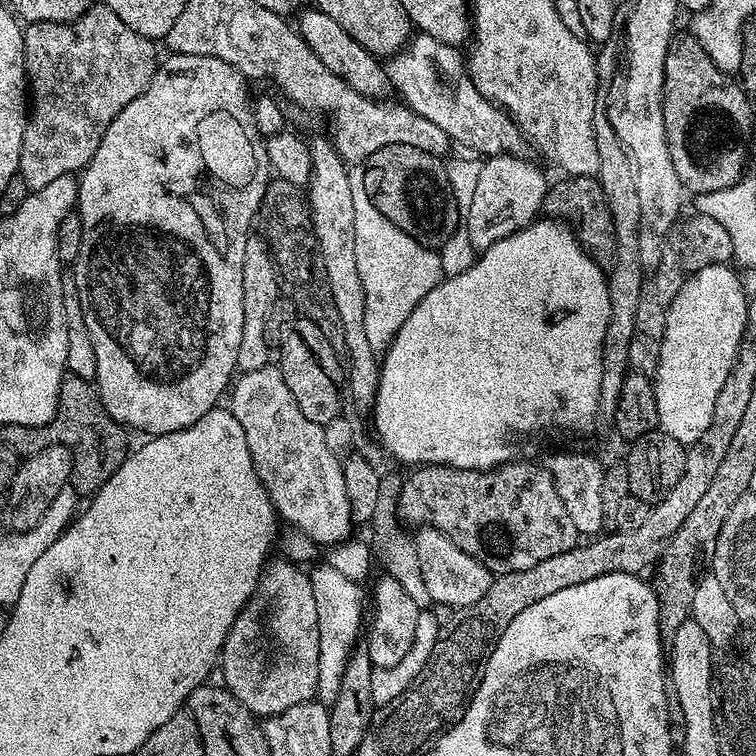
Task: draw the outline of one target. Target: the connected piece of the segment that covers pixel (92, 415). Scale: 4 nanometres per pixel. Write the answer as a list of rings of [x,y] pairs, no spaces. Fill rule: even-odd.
[[[71,374],[65,375],[58,394],[56,416],[48,425],[53,437],[58,436],[60,440],[65,440],[65,443],[72,444],[74,480],[70,486],[84,498],[91,497],[111,478],[114,470],[122,466],[130,451],[129,433],[124,425],[110,418],[106,406],[102,406],[100,391],[91,380],[83,380]]]

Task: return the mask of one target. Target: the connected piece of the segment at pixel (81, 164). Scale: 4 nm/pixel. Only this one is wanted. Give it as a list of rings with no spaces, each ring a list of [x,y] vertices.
[[[96,2],[76,20],[67,24],[58,22],[31,21],[23,29],[24,71],[26,84],[30,89],[30,111],[28,125],[22,134],[19,176],[29,190],[50,186],[63,176],[79,173],[90,162],[102,134],[114,122],[124,108],[128,107],[138,94],[148,88],[158,67],[156,48],[149,37],[138,34],[110,10],[107,3]]]

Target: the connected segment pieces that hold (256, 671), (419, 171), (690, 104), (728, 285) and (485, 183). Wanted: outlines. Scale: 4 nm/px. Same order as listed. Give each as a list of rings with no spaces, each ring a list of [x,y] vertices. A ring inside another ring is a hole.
[[[269,559],[268,563],[265,564],[258,586],[254,590],[254,594],[246,602],[244,609],[238,614],[238,618],[226,638],[224,651],[221,652],[218,661],[218,672],[224,675],[224,680],[222,679],[223,687],[227,688],[230,694],[234,694],[234,698],[238,698],[238,702],[242,702],[242,706],[246,706],[246,710],[250,710],[253,716],[257,718],[277,716],[286,710],[290,710],[290,706],[309,703],[316,696],[316,687],[318,686],[318,610],[314,606],[312,582],[307,571],[299,572],[290,561],[276,559]]]
[[[409,144],[392,145],[387,149],[384,158],[384,168],[370,168],[370,166],[364,168],[364,185],[372,195],[372,200],[378,206],[378,210],[382,210],[382,214],[386,214],[386,218],[390,218],[394,226],[406,230],[427,248],[440,249],[462,224],[462,209],[452,198],[450,178],[444,169],[445,161],[441,157],[420,152]]]
[[[677,39],[666,50],[664,67],[664,125],[666,142],[670,146],[670,158],[681,185],[693,194],[702,195],[734,186],[745,175],[744,143],[748,140],[748,123],[752,120],[752,104],[749,93],[717,67],[700,43],[693,39]]]
[[[716,264],[691,273],[666,314],[666,330],[654,377],[659,431],[685,446],[702,438],[706,426],[710,426],[714,402],[726,383],[726,374],[734,366],[746,330],[750,296],[744,293],[744,284],[735,271],[728,264]]]
[[[489,156],[482,163],[482,174],[478,174],[478,183],[476,189],[474,189],[474,199],[470,202],[470,206],[466,210],[466,231],[470,234],[470,242],[477,250],[483,250],[489,248],[494,242],[498,242],[502,238],[506,238],[510,234],[517,232],[518,230],[525,228],[526,225],[531,224],[533,220],[537,219],[541,215],[544,207],[544,199],[548,193],[548,185],[550,183],[549,177],[544,177],[544,172],[536,164],[531,164],[528,158],[524,156]]]

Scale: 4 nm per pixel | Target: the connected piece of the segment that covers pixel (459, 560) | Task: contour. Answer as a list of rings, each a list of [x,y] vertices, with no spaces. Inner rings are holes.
[[[421,527],[414,536],[417,548],[419,569],[423,581],[426,582],[426,592],[433,605],[445,604],[448,610],[459,610],[478,602],[486,590],[490,590],[494,576],[482,562],[478,562],[466,550],[462,550],[442,530]]]

